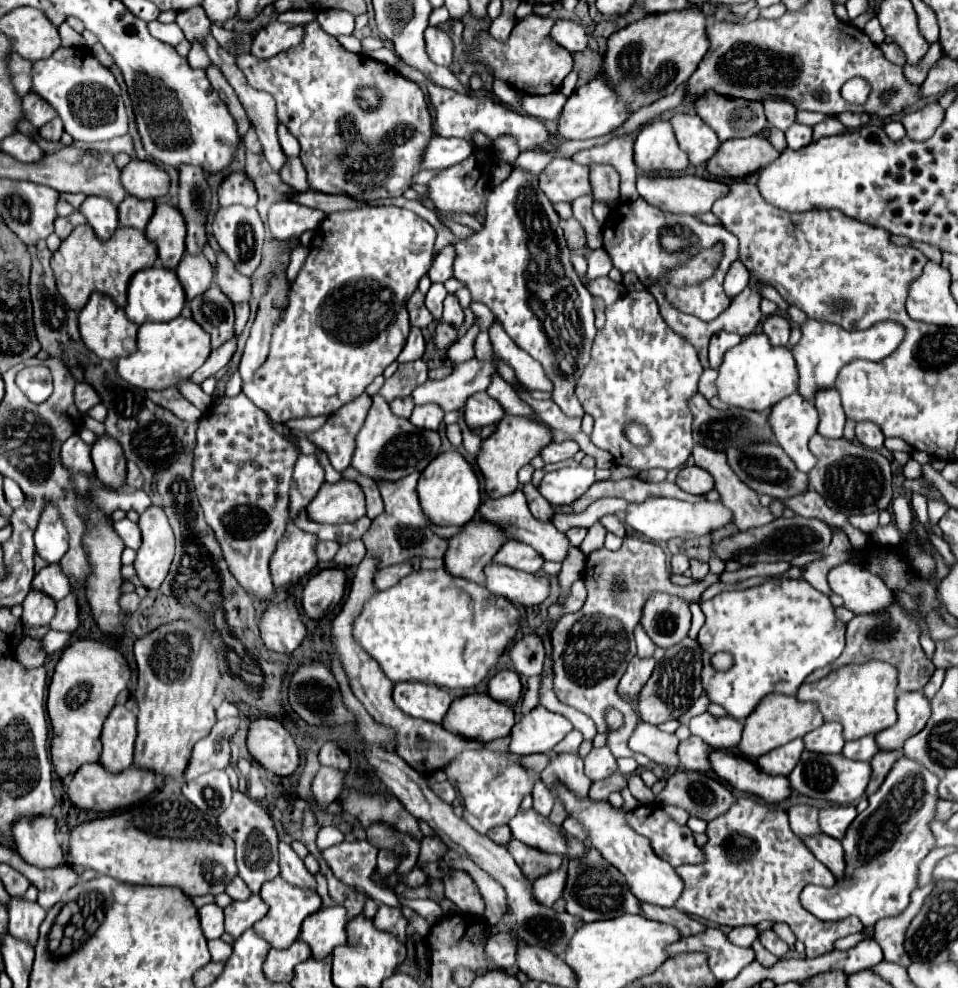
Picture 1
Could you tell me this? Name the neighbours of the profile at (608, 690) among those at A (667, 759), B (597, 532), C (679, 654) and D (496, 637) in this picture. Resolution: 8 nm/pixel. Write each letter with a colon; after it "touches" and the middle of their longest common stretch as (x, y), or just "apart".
A: touches (629, 737)
B: touches (595, 550)
C: touches (634, 711)
D: apart

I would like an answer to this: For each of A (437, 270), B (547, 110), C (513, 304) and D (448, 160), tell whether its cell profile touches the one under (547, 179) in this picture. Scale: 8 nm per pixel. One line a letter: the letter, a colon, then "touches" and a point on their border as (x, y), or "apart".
A: apart
B: apart
C: touches (544, 190)
D: apart

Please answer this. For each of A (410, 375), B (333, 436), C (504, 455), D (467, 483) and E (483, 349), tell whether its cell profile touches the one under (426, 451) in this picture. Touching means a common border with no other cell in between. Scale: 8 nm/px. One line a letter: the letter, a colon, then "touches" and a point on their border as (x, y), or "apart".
A: touches (383, 398)
B: touches (359, 429)
C: apart
D: touches (429, 462)
E: apart

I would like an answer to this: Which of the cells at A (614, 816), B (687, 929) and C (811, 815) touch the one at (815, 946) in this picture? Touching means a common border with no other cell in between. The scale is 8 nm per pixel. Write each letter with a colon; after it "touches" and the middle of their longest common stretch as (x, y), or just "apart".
A: touches (683, 886)
B: touches (691, 915)
C: touches (790, 826)

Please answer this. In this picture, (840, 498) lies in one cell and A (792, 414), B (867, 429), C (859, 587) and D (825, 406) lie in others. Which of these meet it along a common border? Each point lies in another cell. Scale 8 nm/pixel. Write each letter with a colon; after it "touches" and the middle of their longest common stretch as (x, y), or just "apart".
A: touches (812, 452)
B: touches (867, 447)
C: apart
D: touches (828, 438)

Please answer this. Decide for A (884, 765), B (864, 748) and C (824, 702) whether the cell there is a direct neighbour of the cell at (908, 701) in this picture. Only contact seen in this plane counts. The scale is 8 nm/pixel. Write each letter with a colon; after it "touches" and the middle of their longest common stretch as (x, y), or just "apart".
A: touches (890, 750)
B: touches (877, 743)
C: touches (896, 718)

